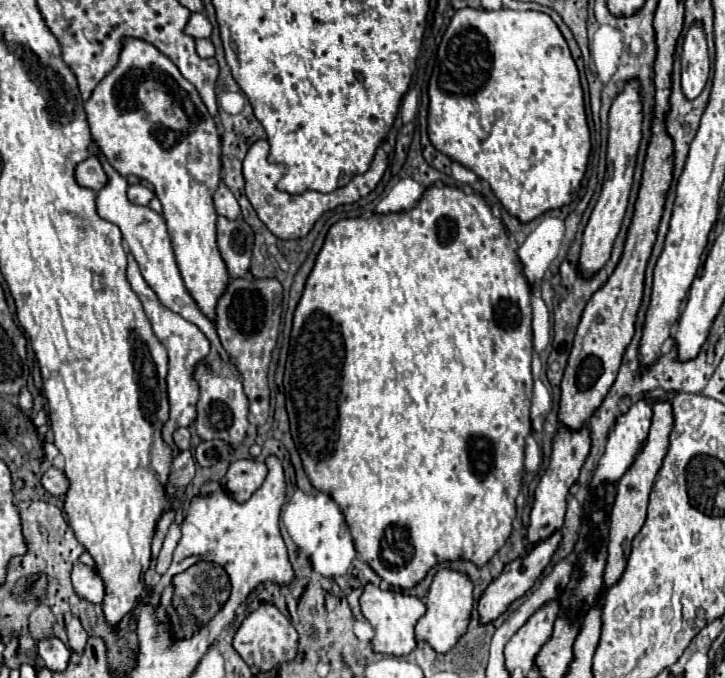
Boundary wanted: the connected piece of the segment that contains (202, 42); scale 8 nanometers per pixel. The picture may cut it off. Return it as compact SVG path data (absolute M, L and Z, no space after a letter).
M196 39L195 47L200 57L213 57L215 55L215 49L213 49L213 43L210 39Z

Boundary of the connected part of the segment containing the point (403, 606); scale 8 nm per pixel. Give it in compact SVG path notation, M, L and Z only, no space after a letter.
M369 583L361 595L361 611L363 611L365 619L371 623L371 627L375 629L375 637L371 641L375 653L405 657L415 649L413 629L415 629L415 623L419 621L419 617L425 613L425 603L421 599L405 595L397 589L389 591L389 589L375 587Z

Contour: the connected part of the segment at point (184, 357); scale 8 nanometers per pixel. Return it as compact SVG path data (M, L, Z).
M129 255L129 267L127 267L127 279L133 287L133 291L139 295L143 307L145 307L145 315L151 321L153 333L155 337L165 345L167 353L169 353L169 373L167 373L167 397L169 397L169 421L163 425L161 429L161 437L163 441L167 441L167 445L171 445L171 455L175 457L179 453L177 447L173 447L173 437L171 433L177 427L189 427L195 421L195 405L199 399L199 387L193 379L193 371L197 367L197 361L201 361L207 353L209 353L209 339L201 333L201 329L197 325L191 325L191 321L179 317L177 313L173 313L171 309L167 309L165 305L159 303L159 299L155 297L155 291L143 281L143 275L139 273L137 261Z

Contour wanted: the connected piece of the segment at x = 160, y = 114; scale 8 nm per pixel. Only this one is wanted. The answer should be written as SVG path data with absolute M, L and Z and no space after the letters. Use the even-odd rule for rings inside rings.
M131 37L123 39L123 51L119 55L117 67L95 87L91 99L85 103L85 113L93 143L99 147L101 155L105 155L111 167L121 177L137 175L139 179L153 183L163 205L163 217L169 227L185 287L197 301L199 309L209 319L215 319L215 301L223 295L223 289L229 281L227 267L215 243L217 213L213 207L213 193L221 181L221 139L217 135L215 117L209 115L197 89L179 73L177 65L167 55L153 45ZM151 85L155 87L153 95L147 93L147 87Z

